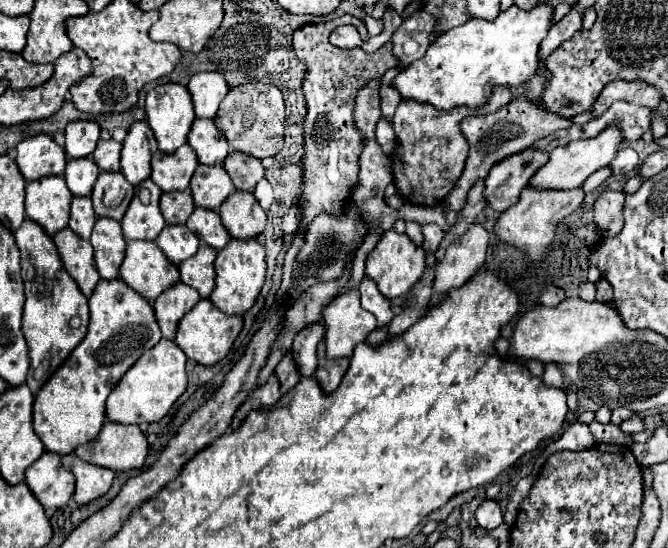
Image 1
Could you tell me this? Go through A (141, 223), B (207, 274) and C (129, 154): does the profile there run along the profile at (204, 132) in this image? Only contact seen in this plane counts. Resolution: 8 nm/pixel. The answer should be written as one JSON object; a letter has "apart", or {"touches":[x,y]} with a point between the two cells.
{"A":"apart","B":"apart","C":"apart"}

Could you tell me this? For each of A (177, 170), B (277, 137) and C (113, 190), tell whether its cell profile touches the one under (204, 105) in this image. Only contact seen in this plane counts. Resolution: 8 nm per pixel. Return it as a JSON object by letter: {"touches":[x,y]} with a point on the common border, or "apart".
{"A":"apart","B":{"touches":[220,102]},"C":"apart"}

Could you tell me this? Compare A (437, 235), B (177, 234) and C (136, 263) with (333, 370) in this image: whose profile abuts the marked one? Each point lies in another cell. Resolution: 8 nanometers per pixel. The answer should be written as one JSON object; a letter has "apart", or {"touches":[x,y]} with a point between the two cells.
{"A":"apart","B":"apart","C":"apart"}

